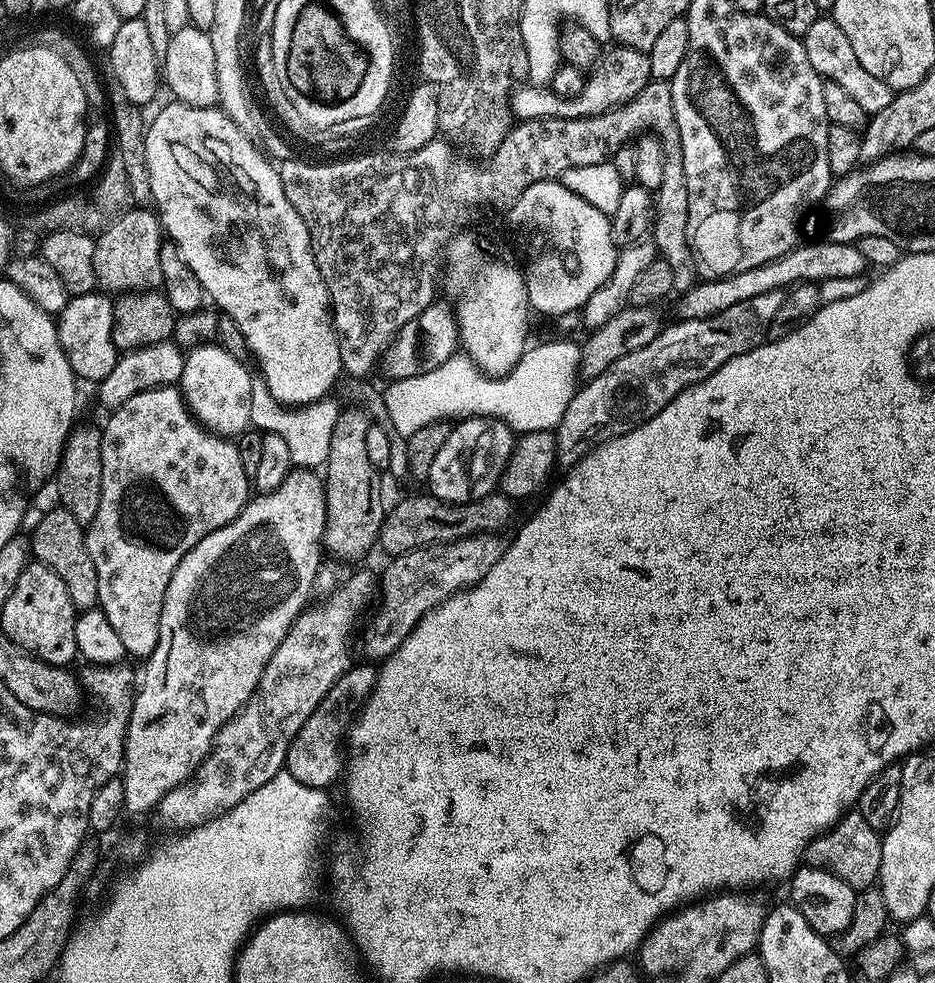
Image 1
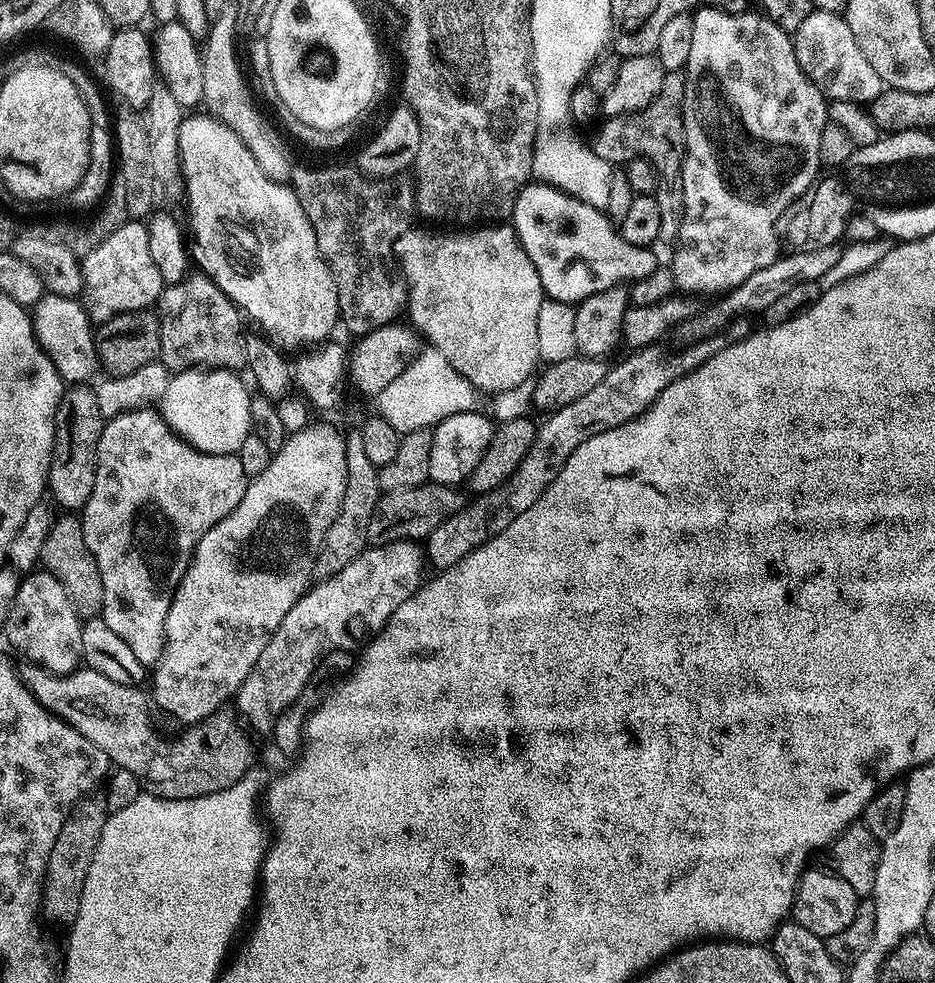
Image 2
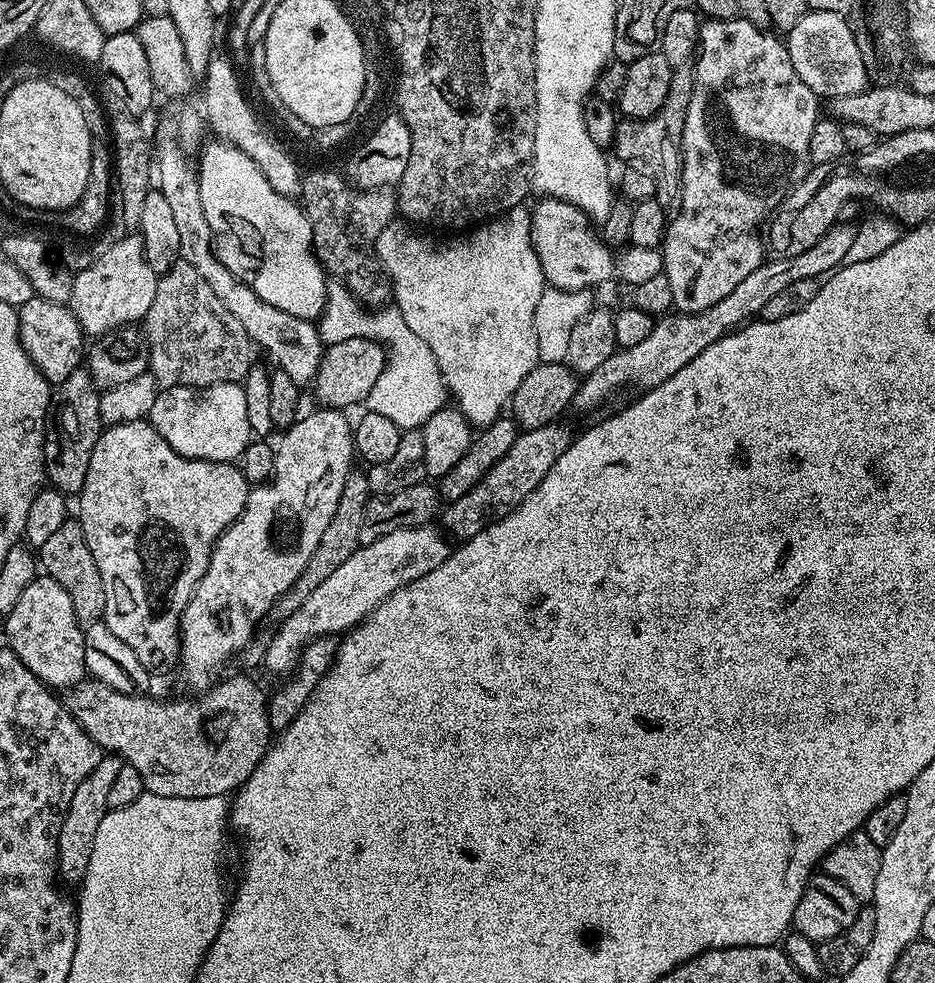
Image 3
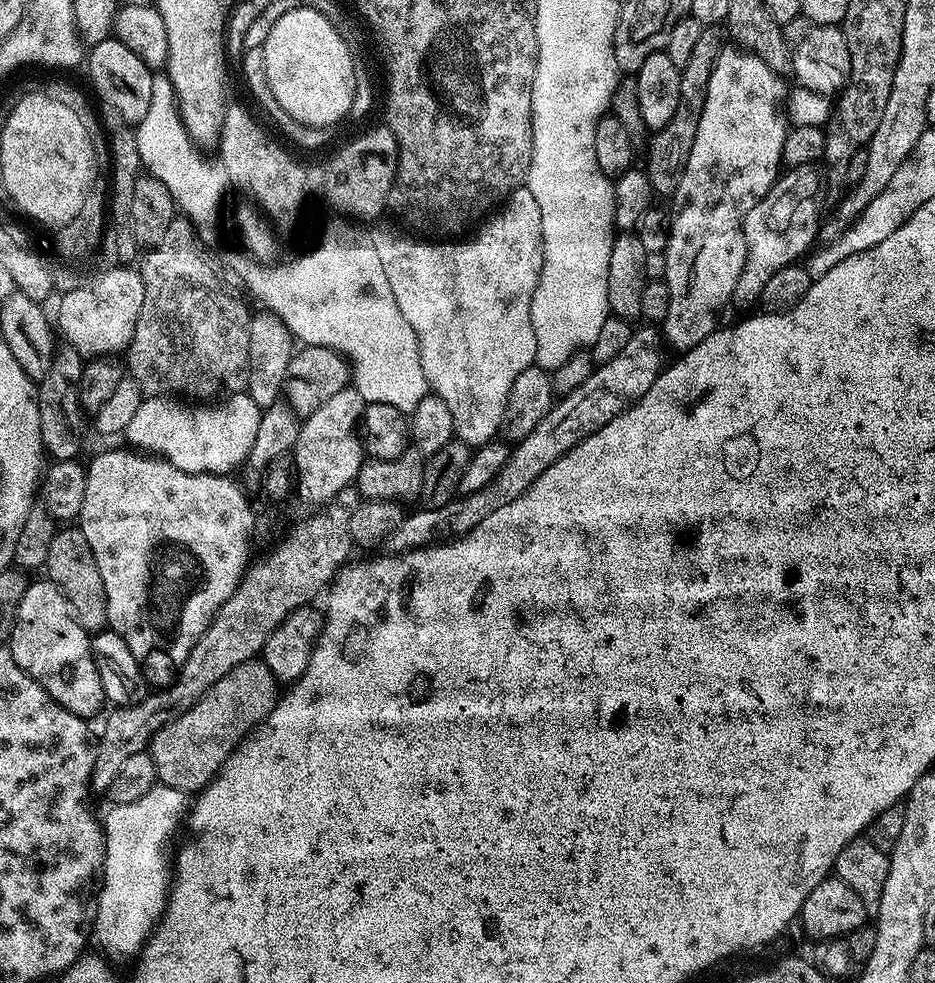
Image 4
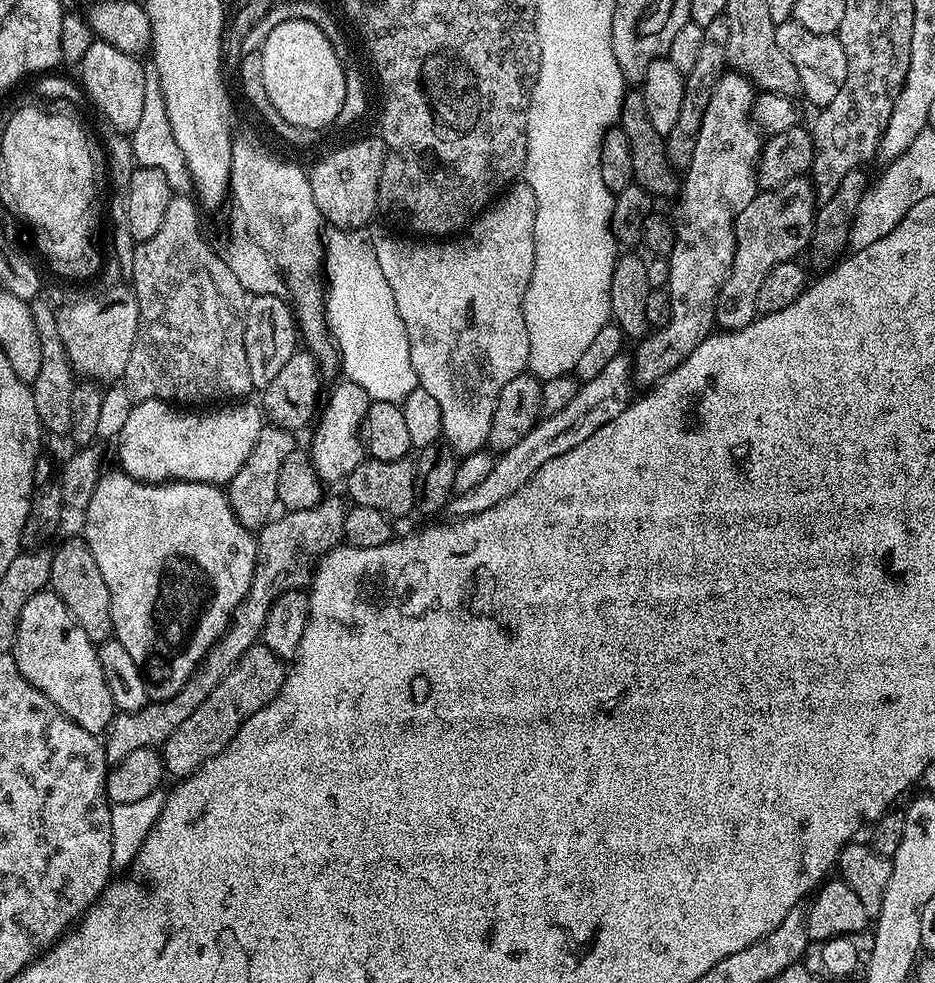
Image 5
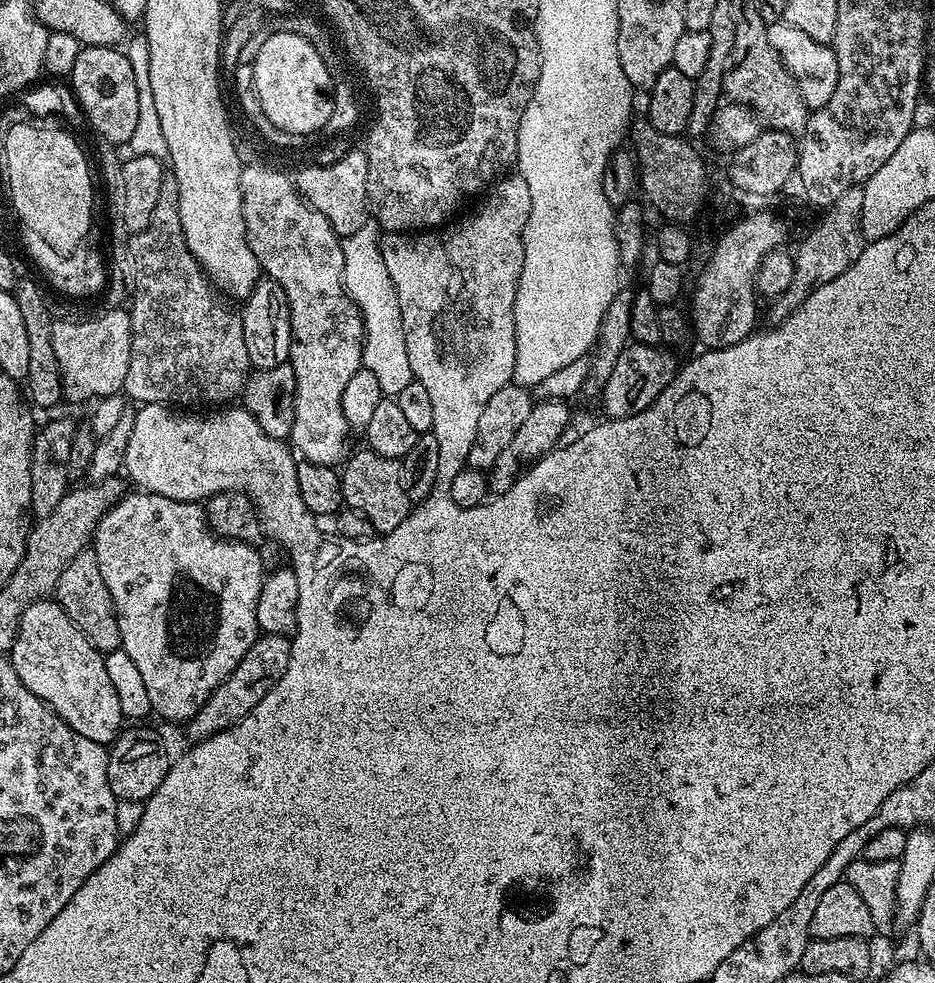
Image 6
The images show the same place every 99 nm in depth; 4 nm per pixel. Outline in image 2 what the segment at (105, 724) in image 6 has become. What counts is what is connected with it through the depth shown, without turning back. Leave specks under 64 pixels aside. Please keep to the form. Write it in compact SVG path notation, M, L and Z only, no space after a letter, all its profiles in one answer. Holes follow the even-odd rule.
M33 570L20 580L2 632L8 635L9 642L24 655L25 661L63 674L75 672L81 667L81 623L80 615L76 613L74 606L70 606L70 598L66 598L66 590L62 590L62 582L58 582L58 578L54 578L49 572Z

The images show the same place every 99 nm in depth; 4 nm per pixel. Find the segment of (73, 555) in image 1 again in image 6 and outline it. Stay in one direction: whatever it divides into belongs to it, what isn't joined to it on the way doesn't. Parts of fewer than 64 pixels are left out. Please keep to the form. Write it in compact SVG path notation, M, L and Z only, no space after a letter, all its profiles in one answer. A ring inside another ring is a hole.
M95 547L83 548L74 554L74 558L70 558L66 570L62 570L62 578L58 578L54 599L68 615L70 622L82 630L90 646L94 646L101 654L121 651L116 607L110 598L110 590L106 590L106 582L102 582L102 570L98 570Z

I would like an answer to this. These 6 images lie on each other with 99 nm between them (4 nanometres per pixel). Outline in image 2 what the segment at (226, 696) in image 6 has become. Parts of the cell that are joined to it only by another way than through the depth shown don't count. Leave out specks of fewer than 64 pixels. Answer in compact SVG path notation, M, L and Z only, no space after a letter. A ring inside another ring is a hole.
M24 662L21 665L18 668L20 681L47 712L65 720L78 734L90 738L116 768L130 770L153 796L181 800L214 794L234 786L234 782L241 780L253 767L247 742L236 740L240 736L236 724L224 714L209 716L198 727L189 729L182 740L169 743L159 740L152 730L152 718L148 714L150 696L145 689L143 692L143 687L114 682L106 678L106 674L98 674L98 670L87 666L57 674L40 664Z

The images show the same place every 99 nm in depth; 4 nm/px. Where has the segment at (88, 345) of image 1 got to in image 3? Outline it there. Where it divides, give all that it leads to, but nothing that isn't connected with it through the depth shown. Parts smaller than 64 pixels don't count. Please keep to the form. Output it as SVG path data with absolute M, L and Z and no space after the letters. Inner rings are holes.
M33 294L30 302L19 305L16 317L22 346L49 384L61 384L70 374L74 374L76 368L81 367L86 352L86 337L67 304L50 302Z

